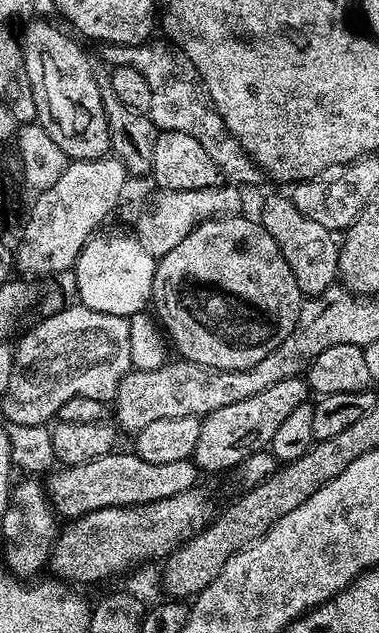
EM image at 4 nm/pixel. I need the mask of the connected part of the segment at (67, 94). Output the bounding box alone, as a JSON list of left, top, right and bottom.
[22,20,110,161]

